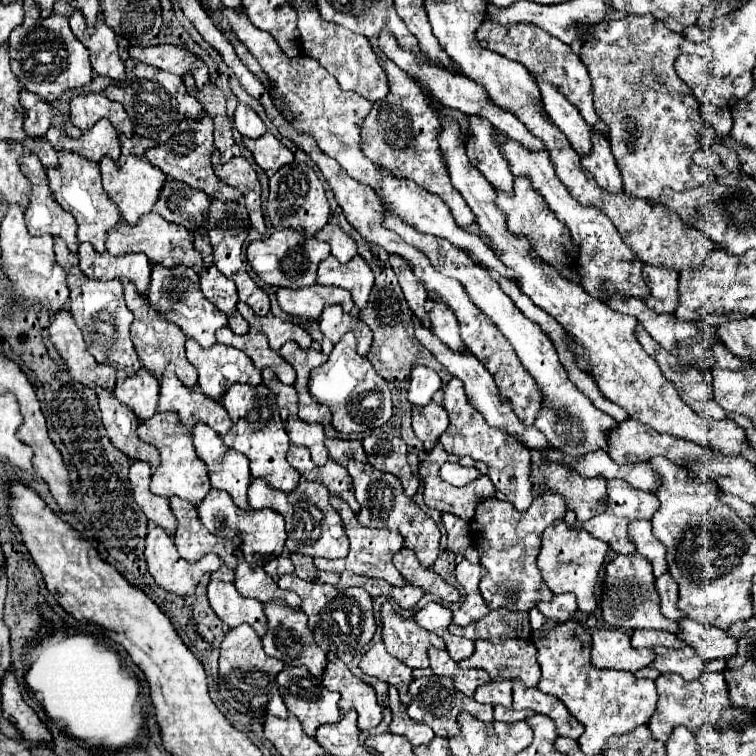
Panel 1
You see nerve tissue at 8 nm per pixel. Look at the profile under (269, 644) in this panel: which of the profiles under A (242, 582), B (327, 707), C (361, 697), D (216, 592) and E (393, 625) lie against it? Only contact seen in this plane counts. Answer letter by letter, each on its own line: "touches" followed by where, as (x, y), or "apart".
A: touches (283, 604)
B: touches (307, 668)
C: touches (325, 667)
D: touches (266, 619)
E: apart

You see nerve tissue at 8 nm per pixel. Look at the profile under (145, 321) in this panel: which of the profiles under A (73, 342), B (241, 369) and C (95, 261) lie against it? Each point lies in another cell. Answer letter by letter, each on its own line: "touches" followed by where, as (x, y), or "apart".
A: apart
B: touches (191, 363)
C: touches (135, 287)

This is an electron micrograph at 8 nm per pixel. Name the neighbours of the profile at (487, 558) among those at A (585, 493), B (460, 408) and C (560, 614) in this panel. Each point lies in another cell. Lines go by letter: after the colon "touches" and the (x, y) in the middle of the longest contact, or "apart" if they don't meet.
A: touches (559, 495)
B: touches (518, 509)
C: touches (544, 601)

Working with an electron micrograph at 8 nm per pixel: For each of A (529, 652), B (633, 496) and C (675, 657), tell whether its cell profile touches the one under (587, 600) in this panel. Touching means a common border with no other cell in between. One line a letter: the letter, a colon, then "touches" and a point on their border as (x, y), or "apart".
A: apart
B: touches (595, 537)
C: apart

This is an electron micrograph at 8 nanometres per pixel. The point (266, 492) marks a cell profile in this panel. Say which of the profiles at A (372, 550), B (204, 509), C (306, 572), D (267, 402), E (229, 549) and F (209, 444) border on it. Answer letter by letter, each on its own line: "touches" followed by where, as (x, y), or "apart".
A: touches (344, 531)
B: touches (283, 520)
C: touches (301, 554)
D: touches (273, 487)
E: apart
F: touches (247, 494)

